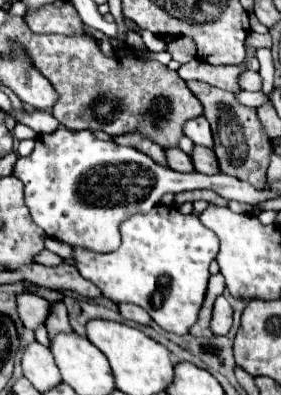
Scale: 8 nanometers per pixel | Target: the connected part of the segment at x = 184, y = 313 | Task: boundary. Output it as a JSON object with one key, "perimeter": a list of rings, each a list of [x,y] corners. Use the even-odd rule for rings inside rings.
{"perimeter":[[[155,206],[149,214],[131,216],[121,224],[121,246],[111,254],[97,254],[83,248],[75,250],[77,270],[91,280],[103,296],[115,304],[131,302],[149,312],[149,316],[167,332],[189,334],[205,300],[209,264],[217,256],[219,238],[205,228],[195,214],[181,214],[175,206]]]}

